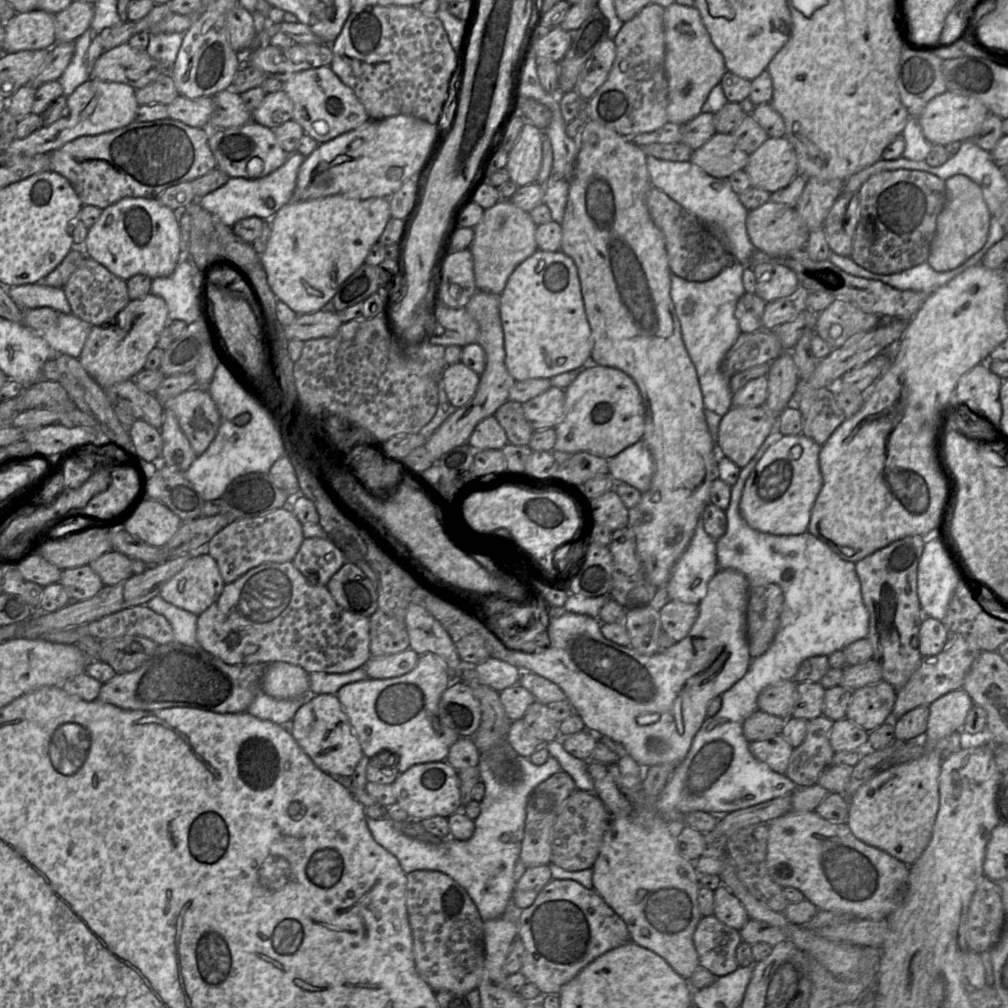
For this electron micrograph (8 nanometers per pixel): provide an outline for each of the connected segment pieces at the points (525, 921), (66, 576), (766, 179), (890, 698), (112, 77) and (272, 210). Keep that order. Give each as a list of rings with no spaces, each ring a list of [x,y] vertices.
[[[552,879],[539,892],[532,905],[519,912],[518,938],[524,946],[523,963],[520,972],[525,976],[527,982],[535,985],[541,995],[559,994],[561,987],[571,981],[584,967],[605,952],[621,946],[631,940],[628,928],[623,919],[604,901],[604,899],[593,889],[588,889],[580,883],[571,879]]]
[[[89,565],[62,570],[59,583],[65,587],[71,601],[90,599],[105,586]]]
[[[785,136],[768,137],[759,148],[749,154],[744,171],[749,176],[751,187],[772,193],[787,186],[799,174],[796,151]]]
[[[881,680],[853,691],[846,718],[867,732],[890,721],[896,689]]]
[[[125,43],[105,51],[96,60],[92,78],[127,84],[137,90],[167,72],[169,70],[146,50],[135,49]]]
[[[299,152],[288,154],[285,163],[269,175],[259,179],[230,178],[217,190],[196,199],[200,206],[217,217],[226,226],[233,226],[248,217],[271,220],[282,206],[293,200],[298,171],[306,159]]]

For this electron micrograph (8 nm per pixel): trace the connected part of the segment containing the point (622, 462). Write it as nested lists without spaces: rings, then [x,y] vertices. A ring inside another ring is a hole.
[[[643,439],[608,461],[609,475],[616,483],[627,483],[641,493],[650,489],[655,463]]]

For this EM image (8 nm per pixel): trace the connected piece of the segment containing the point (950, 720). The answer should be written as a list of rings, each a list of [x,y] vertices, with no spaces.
[[[962,688],[941,696],[929,705],[927,729],[923,737],[938,741],[962,730],[972,706],[972,699]]]

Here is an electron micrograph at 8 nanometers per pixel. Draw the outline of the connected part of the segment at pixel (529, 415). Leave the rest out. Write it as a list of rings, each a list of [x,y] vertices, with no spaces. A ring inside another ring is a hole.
[[[551,387],[522,404],[524,416],[534,431],[554,428],[565,415],[565,389]]]

